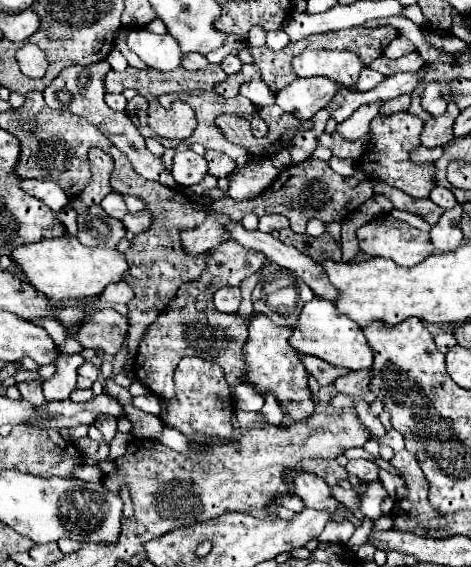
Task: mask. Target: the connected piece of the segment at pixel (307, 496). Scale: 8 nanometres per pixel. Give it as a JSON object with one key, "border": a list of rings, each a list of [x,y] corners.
{"border":[[[292,471],[292,487],[294,495],[302,497],[304,505],[316,511],[326,511],[330,517],[334,517],[338,511],[346,510],[346,507],[332,497],[330,487],[312,473],[298,473]]]}

